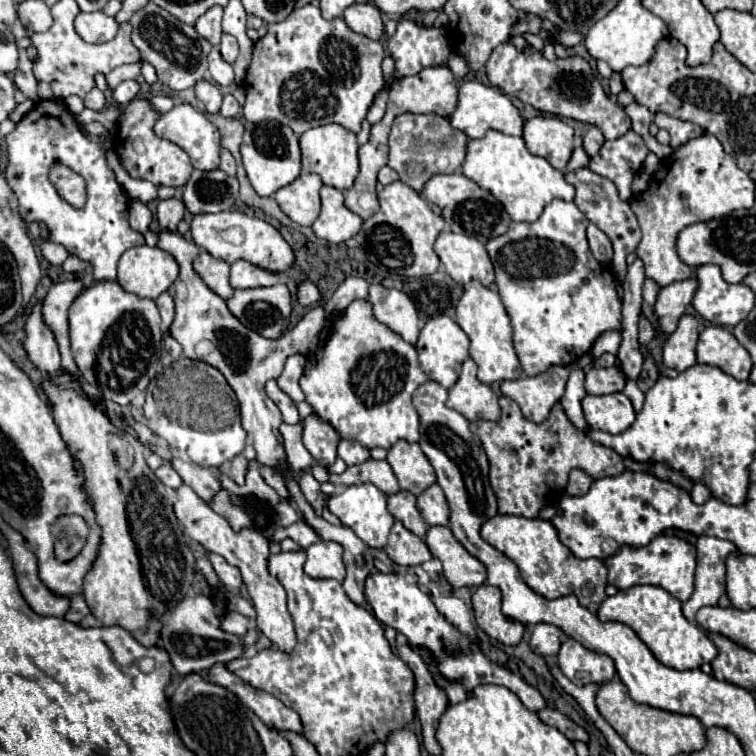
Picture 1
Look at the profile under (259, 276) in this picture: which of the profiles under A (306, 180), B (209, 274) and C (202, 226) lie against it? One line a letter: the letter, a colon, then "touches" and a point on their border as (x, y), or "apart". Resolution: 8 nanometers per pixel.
A: apart
B: touches (229, 278)
C: touches (257, 266)

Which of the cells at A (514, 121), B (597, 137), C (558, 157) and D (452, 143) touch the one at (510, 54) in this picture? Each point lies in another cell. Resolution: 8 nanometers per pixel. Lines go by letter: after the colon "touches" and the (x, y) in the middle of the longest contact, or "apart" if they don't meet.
A: touches (497, 88)
B: touches (600, 130)
C: touches (554, 115)
D: apart

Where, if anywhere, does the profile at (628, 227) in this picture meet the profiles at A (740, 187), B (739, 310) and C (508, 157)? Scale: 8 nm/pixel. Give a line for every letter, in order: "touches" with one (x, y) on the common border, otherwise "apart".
A: touches (638, 226)
B: apart
C: touches (570, 184)

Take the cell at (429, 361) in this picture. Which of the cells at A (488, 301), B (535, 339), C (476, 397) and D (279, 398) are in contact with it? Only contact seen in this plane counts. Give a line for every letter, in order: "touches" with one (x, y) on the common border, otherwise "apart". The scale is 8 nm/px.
A: touches (466, 336)
B: apart
C: touches (459, 374)
D: apart

